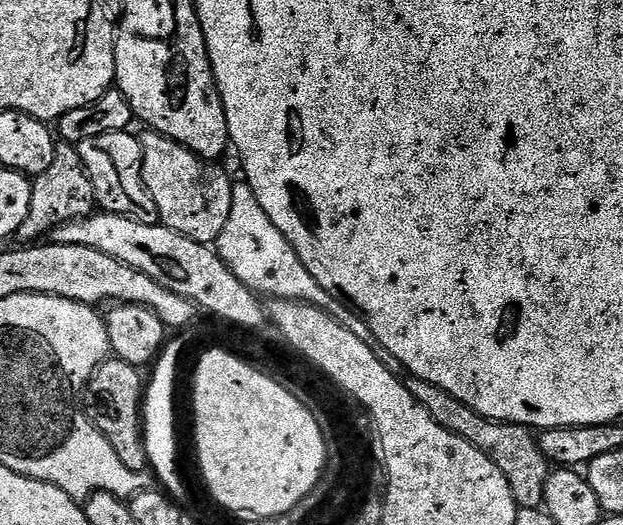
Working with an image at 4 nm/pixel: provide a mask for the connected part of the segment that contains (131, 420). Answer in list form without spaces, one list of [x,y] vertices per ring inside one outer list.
[[[117,357],[107,358],[106,362],[95,371],[88,384],[88,414],[90,419],[108,437],[116,457],[128,465],[128,469],[146,471],[151,466],[143,439],[143,372],[131,363]]]

